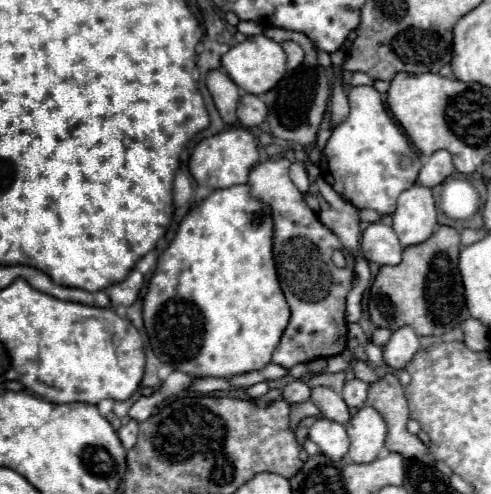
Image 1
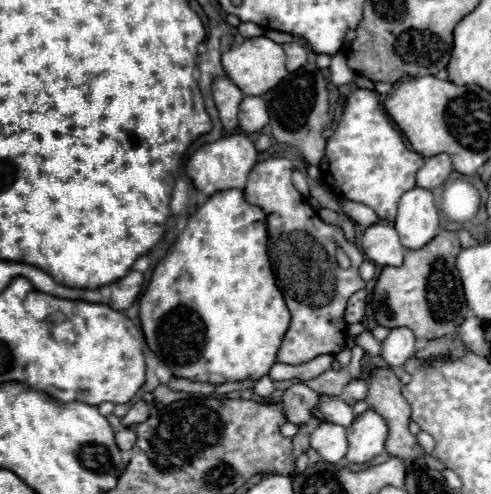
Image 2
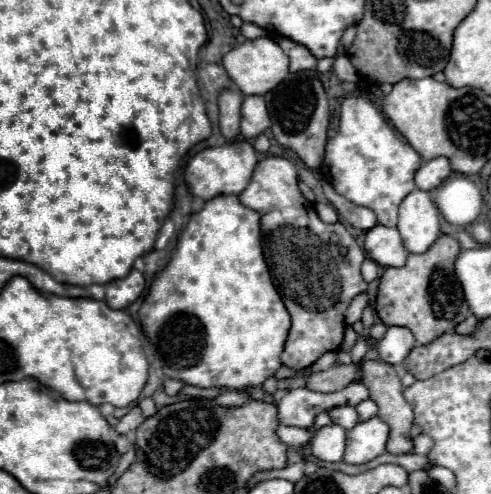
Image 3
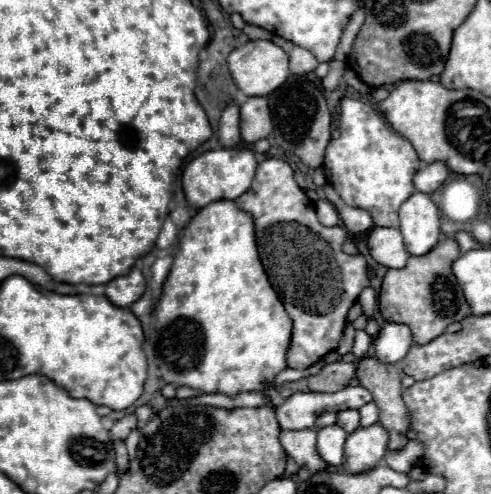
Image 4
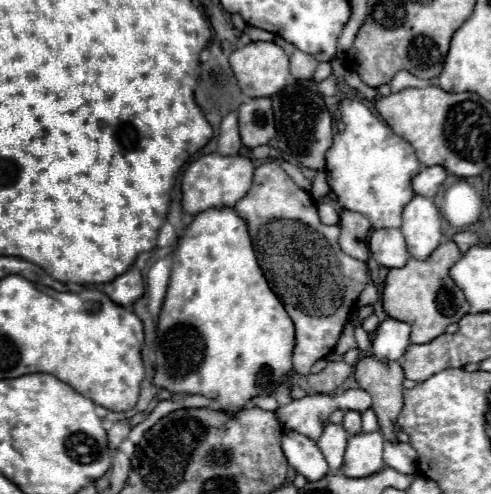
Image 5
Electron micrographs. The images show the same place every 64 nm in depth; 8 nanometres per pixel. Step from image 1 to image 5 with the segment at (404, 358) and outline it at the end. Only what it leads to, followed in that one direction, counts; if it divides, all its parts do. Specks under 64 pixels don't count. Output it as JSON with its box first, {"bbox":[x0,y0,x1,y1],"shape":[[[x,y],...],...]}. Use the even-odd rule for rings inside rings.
{"bbox":[372,318,410,362],"shape":[[[386,318],[378,326],[372,340],[374,356],[384,362],[400,360],[408,346],[410,346],[410,324],[394,318]]]}

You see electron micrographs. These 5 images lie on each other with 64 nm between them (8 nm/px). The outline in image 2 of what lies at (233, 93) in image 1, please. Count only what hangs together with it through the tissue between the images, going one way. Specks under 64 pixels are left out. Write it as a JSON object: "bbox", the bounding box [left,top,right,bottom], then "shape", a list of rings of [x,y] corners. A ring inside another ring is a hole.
{"bbox":[212,76,244,132],"shape":[[[220,76],[212,80],[212,96],[220,112],[224,130],[234,132],[238,128],[238,106],[240,106],[240,100],[244,98],[240,88],[236,88],[236,84],[232,84],[230,78]]]}

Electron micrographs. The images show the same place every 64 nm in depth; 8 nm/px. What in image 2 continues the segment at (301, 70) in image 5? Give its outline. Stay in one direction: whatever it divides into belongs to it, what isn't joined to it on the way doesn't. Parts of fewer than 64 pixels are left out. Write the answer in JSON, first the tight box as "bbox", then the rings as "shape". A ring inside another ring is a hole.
{"bbox":[282,44,306,72],"shape":[[[282,44],[282,48],[288,56],[288,62],[286,62],[288,72],[294,72],[306,64],[306,50],[300,44]]]}

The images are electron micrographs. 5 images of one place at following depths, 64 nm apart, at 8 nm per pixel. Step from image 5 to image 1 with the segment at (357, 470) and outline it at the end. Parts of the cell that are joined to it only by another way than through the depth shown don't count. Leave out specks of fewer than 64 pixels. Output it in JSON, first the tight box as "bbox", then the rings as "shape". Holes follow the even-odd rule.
{"bbox":[346,406,386,462],"shape":[[[362,406],[346,424],[350,436],[348,458],[352,462],[372,462],[384,450],[386,424],[372,406]]]}

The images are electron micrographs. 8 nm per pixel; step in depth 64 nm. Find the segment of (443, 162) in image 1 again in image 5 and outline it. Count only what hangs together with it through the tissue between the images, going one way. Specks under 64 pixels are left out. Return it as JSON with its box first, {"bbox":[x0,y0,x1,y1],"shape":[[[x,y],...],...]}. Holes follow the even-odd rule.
{"bbox":[412,166,446,198],"shape":[[[424,166],[418,172],[418,176],[414,176],[412,188],[420,196],[434,198],[444,180],[446,180],[446,170],[444,168],[440,168],[440,166]]]}

